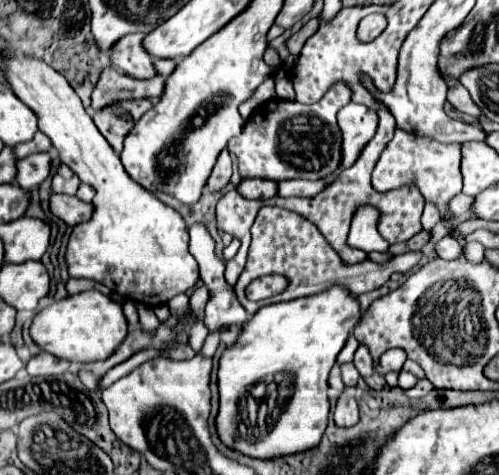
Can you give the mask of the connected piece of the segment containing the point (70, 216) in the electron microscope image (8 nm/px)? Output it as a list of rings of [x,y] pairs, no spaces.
[[[52,195],[50,199],[50,211],[60,217],[66,225],[74,227],[82,221],[88,221],[94,213],[94,205],[92,203],[86,203],[86,201],[80,201],[78,197],[60,197],[60,195]]]

